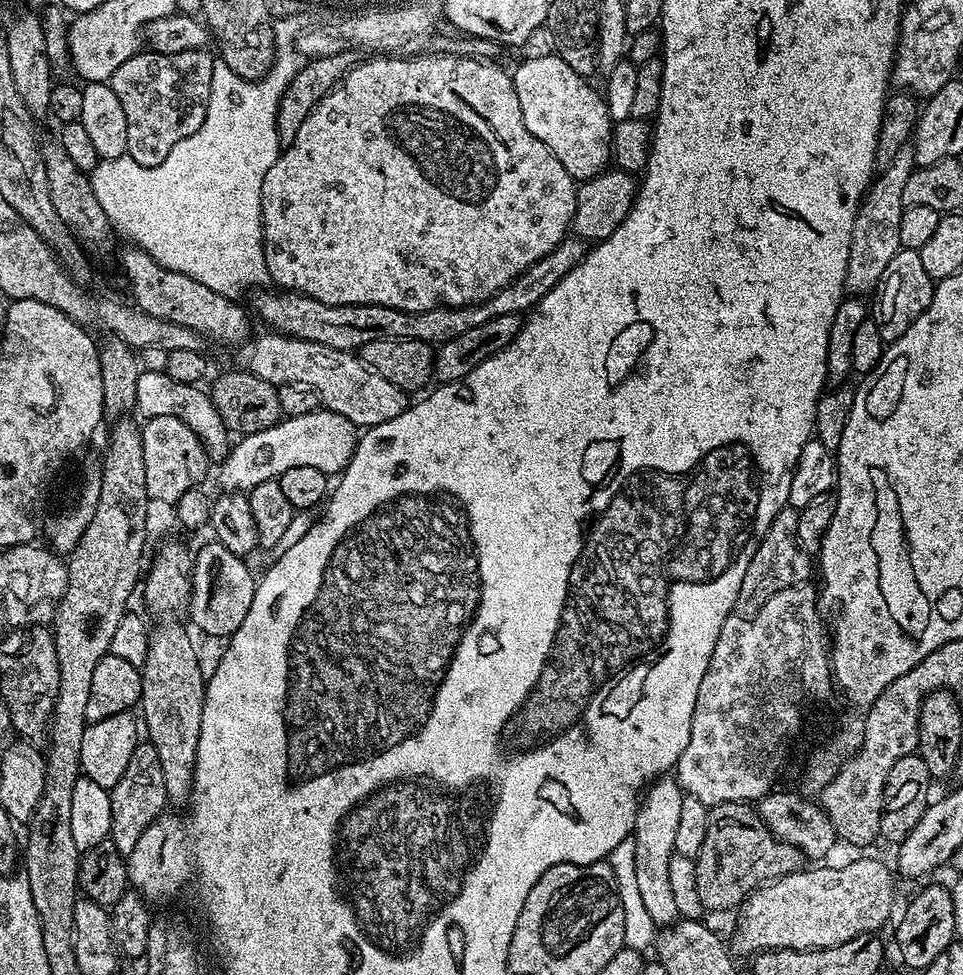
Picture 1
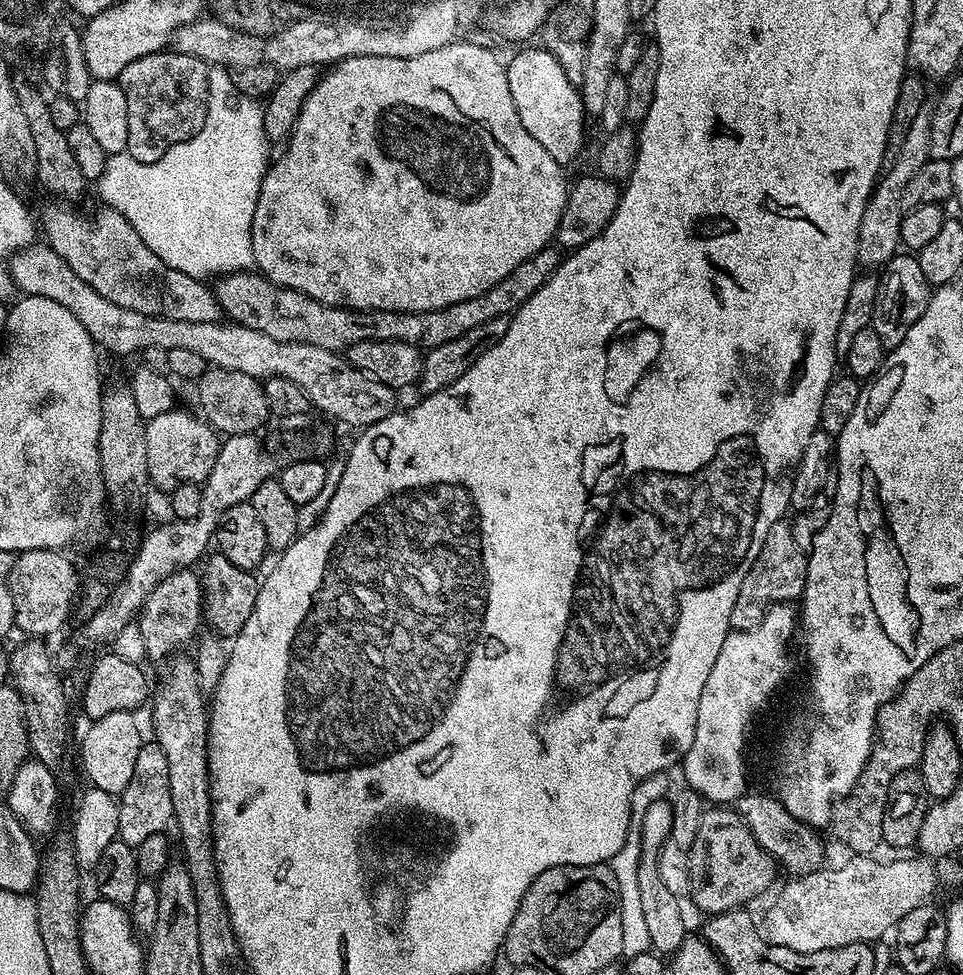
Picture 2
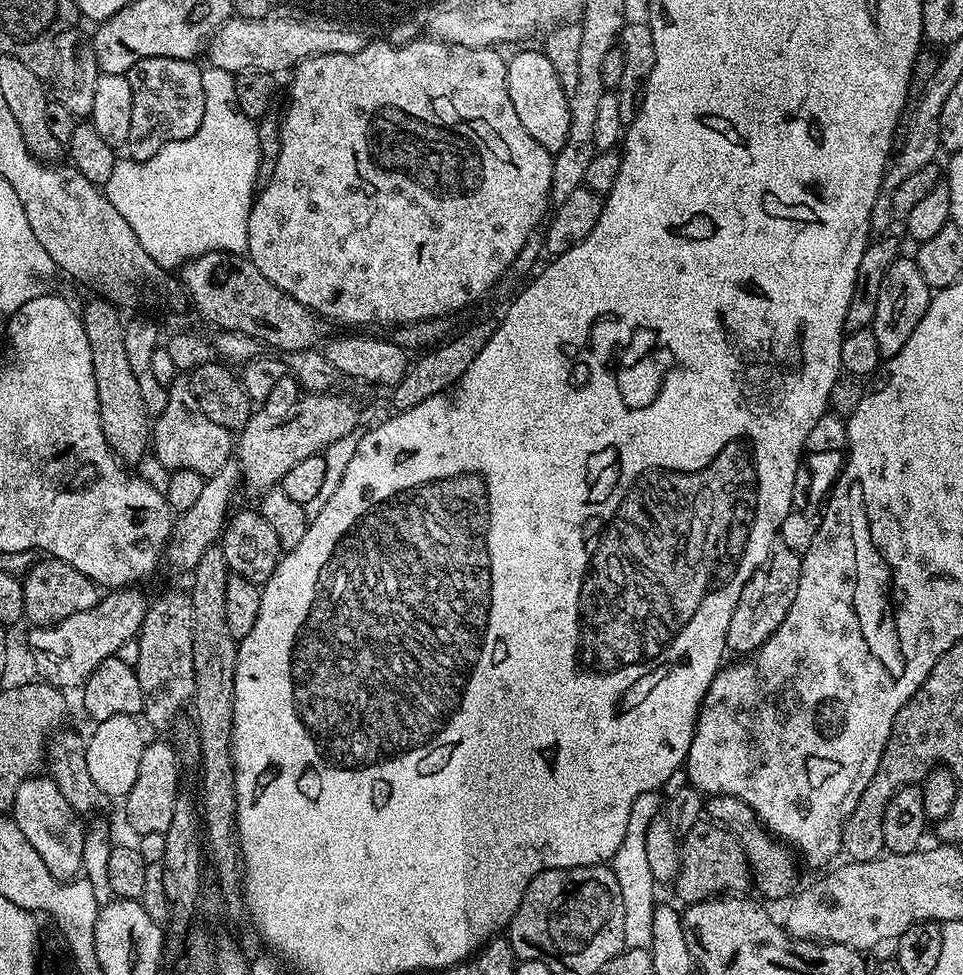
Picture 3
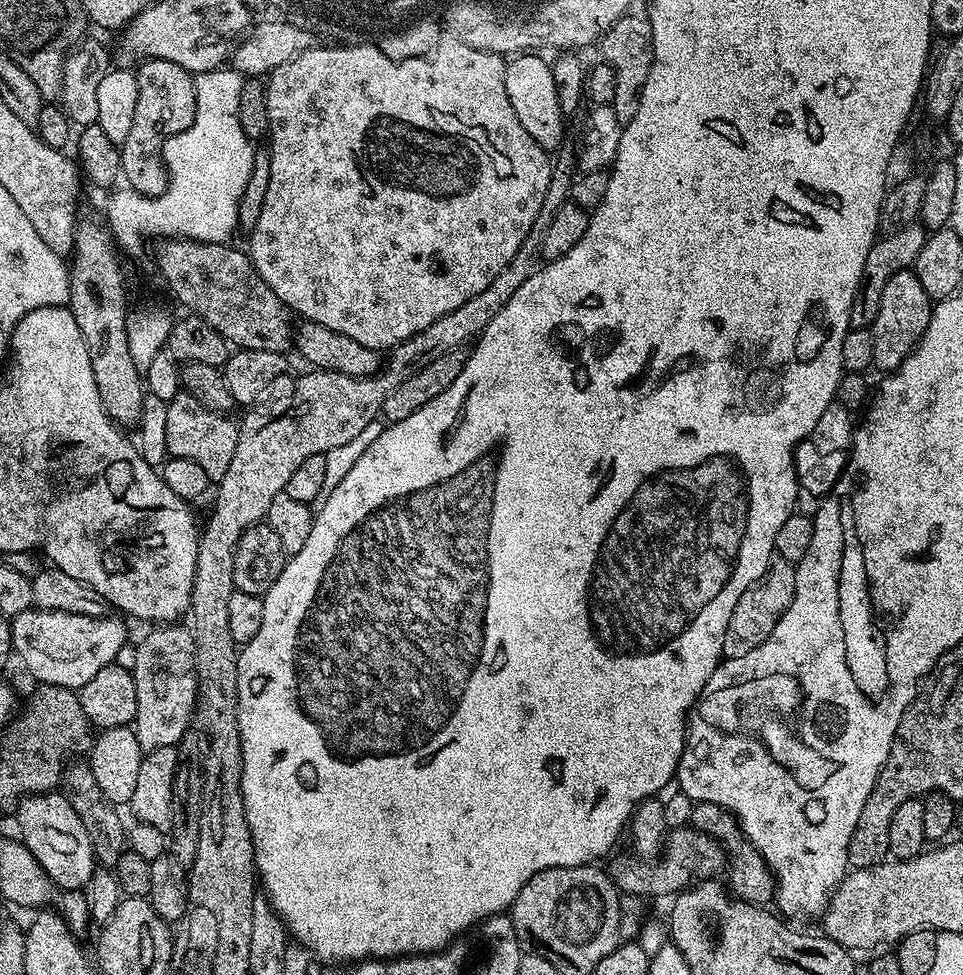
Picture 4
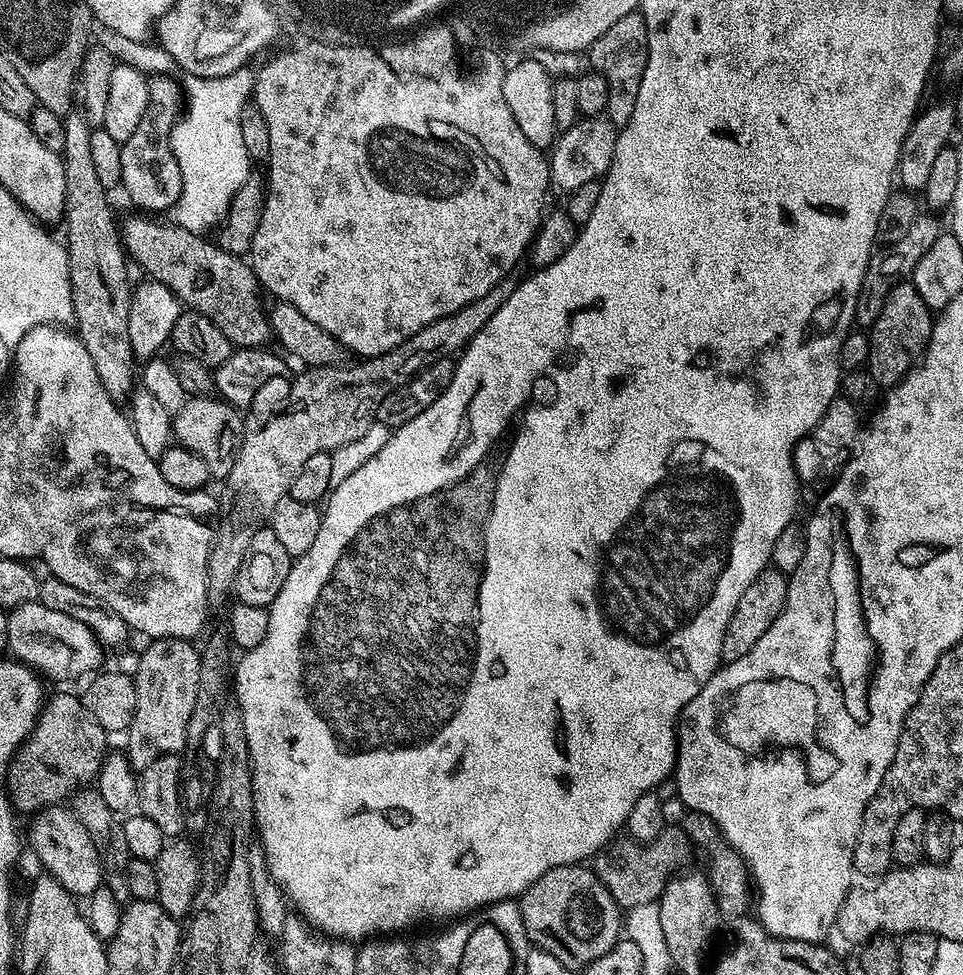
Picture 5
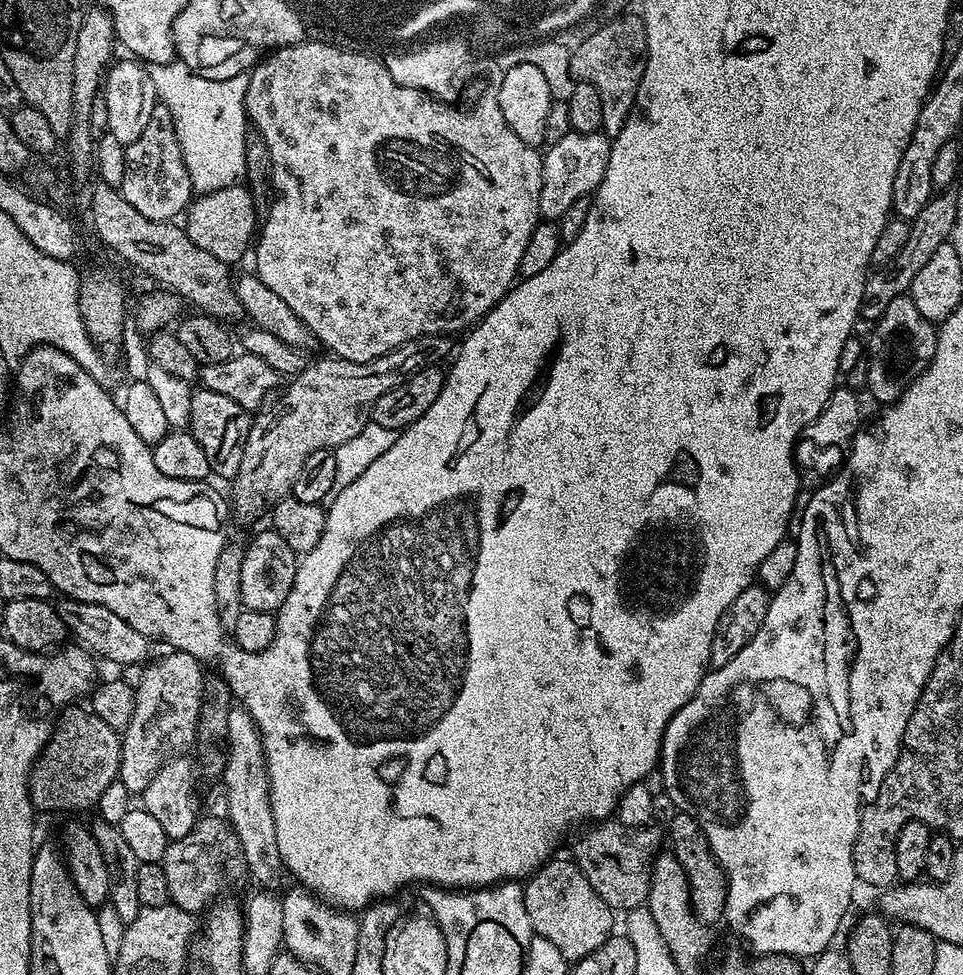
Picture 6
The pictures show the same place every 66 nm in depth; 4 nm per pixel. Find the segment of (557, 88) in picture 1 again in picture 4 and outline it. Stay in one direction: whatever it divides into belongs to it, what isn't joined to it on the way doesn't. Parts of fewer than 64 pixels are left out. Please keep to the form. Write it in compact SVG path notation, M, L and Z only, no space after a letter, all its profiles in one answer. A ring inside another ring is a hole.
M520 54L507 61L504 69L506 94L510 94L510 106L514 106L514 114L518 114L518 122L522 122L526 134L530 134L530 138L534 138L534 142L538 142L538 146L542 146L545 152L552 154L564 140L566 117L560 113L558 106L558 90L554 90L552 64L540 56L543 55Z

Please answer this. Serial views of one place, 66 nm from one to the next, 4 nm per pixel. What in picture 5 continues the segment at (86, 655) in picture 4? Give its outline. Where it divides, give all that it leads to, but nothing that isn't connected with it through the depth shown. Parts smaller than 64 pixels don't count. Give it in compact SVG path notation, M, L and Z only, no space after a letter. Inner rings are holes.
M37 602L23 604L9 611L7 651L20 663L33 668L41 677L76 680L79 676L87 677L95 673L101 667L100 659L105 649L90 626L82 626L82 622L70 618L70 614L62 614L62 610L50 610L50 606Z

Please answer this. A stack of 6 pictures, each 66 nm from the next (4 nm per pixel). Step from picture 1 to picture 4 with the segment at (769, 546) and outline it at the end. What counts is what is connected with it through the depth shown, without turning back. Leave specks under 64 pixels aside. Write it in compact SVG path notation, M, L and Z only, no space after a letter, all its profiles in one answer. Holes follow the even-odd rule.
M773 555L762 579L744 591L742 598L738 598L738 606L734 606L734 614L730 614L730 626L726 626L723 659L746 658L750 650L762 646L762 642L770 638L770 630L774 630L782 614L786 614L795 593L796 565L786 558Z

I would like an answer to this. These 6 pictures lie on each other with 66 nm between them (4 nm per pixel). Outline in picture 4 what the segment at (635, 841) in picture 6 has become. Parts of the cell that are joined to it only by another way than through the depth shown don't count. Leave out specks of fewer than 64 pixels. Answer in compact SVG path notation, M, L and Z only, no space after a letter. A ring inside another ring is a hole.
M685 826L669 831L668 839L664 842L664 851L655 862L649 863L647 859L635 854L620 856L613 862L612 868L610 867L610 875L621 893L644 898L647 897L647 892L652 896L664 896L667 892L679 894L701 880L719 877L725 868L724 847L710 834ZM648 864L652 865L648 868Z

